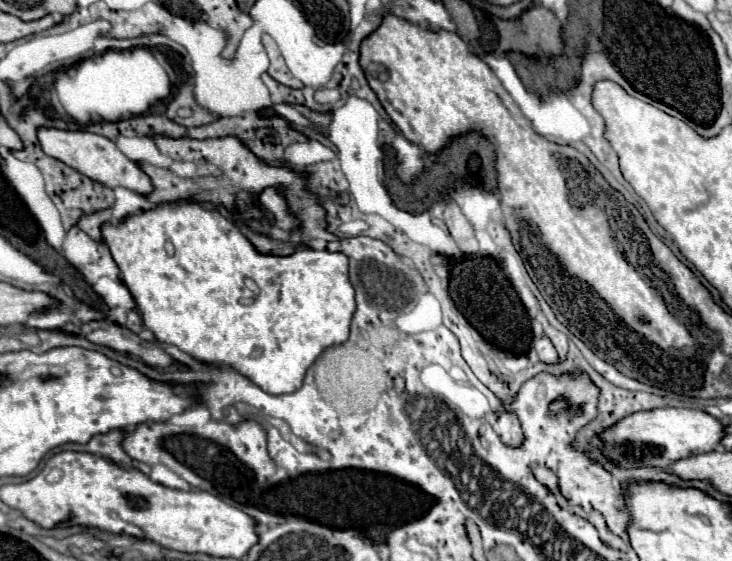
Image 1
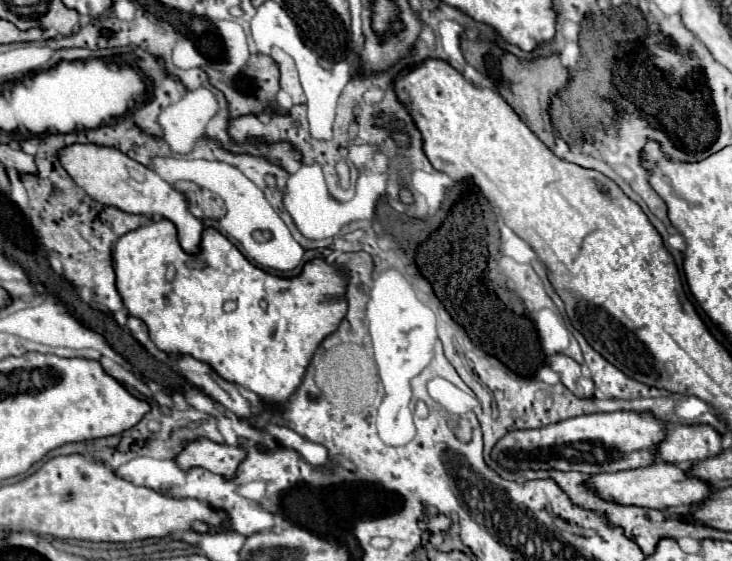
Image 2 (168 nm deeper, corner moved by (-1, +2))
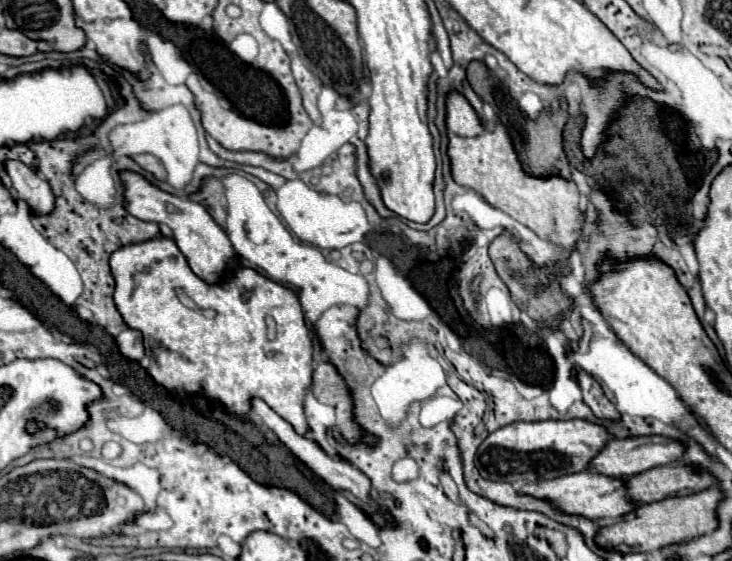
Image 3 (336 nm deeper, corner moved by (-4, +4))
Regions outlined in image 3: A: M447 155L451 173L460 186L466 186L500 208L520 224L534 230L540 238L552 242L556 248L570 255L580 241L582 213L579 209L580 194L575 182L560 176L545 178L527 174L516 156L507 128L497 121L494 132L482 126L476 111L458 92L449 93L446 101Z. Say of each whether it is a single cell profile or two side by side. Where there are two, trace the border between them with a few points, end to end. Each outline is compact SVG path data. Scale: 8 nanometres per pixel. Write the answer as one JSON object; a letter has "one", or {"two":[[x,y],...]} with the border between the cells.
{"A":"one"}

